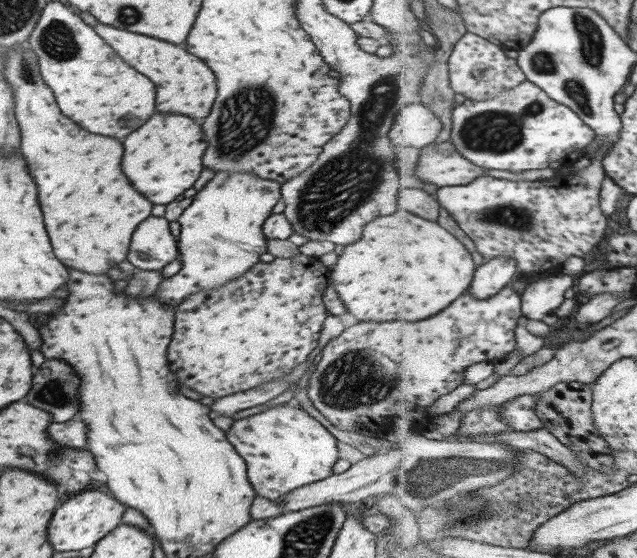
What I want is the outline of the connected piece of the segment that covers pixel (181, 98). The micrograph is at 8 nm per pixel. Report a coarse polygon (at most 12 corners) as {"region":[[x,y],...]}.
{"region":[[93,28],[156,85],[156,111],[204,119],[214,75],[178,45]]}

